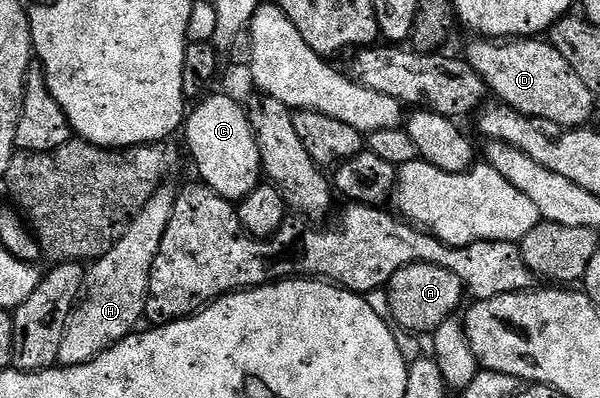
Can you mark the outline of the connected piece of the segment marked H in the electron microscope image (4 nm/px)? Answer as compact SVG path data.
M175 187L159 188L154 198L150 198L150 202L146 202L146 206L142 206L140 213L133 218L126 234L122 234L116 245L87 269L84 291L76 301L76 307L73 308L62 334L57 365L73 368L90 362L98 354L110 350L137 331L139 324L136 323L145 319L144 307L150 286L150 270L154 266L158 246L162 246L162 234L166 234L166 226L170 226L176 194Z

